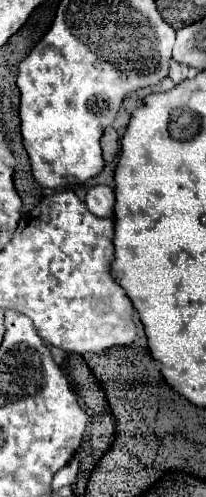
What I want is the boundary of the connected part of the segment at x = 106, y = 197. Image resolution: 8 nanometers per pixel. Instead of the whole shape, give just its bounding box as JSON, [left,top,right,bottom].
[86,186,116,218]

